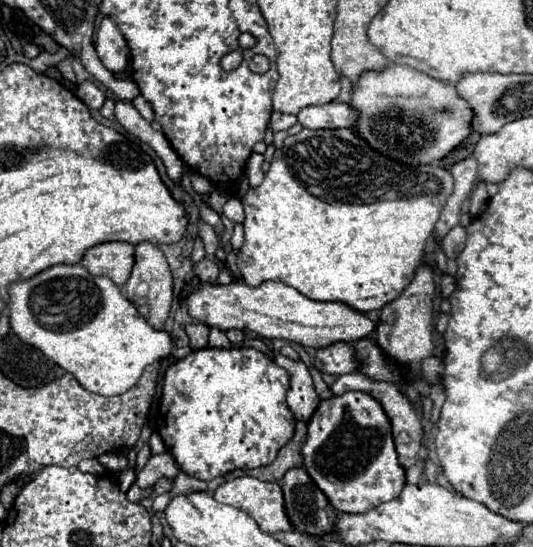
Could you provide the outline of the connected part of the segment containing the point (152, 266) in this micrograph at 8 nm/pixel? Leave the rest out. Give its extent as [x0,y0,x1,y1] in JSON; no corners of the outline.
[121,241,173,329]

